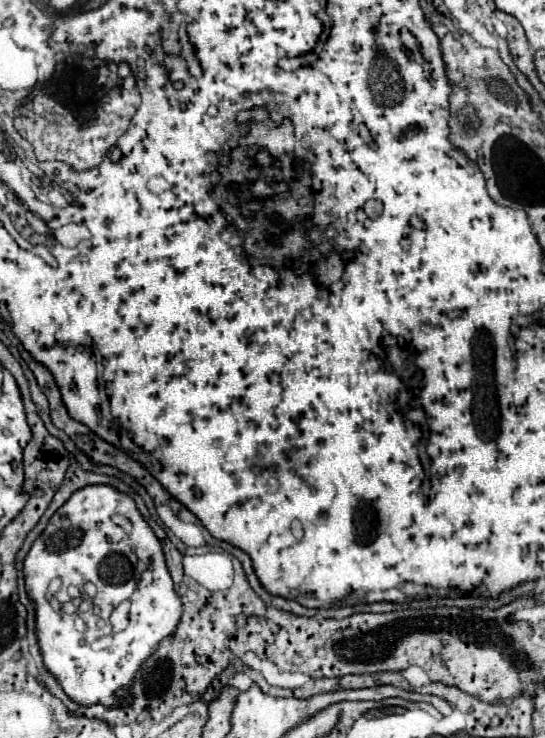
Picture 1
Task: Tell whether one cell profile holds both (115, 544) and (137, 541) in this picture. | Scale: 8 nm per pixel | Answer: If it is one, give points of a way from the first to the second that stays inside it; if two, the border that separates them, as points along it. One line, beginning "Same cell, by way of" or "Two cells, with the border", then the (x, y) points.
Same cell, by way of (115, 546)

